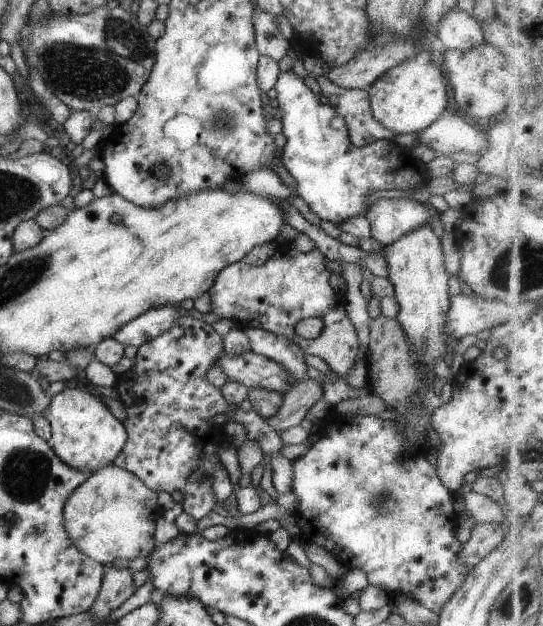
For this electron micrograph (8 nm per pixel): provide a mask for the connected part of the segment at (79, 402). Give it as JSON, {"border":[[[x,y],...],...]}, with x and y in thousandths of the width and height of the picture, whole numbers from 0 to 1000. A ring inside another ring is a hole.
{"border":[[[118,618],[74,660],[92,676],[94,698],[87,711],[127,748],[171,756],[197,741],[223,720],[232,703],[227,677],[199,657],[179,633],[142,618]]]}

